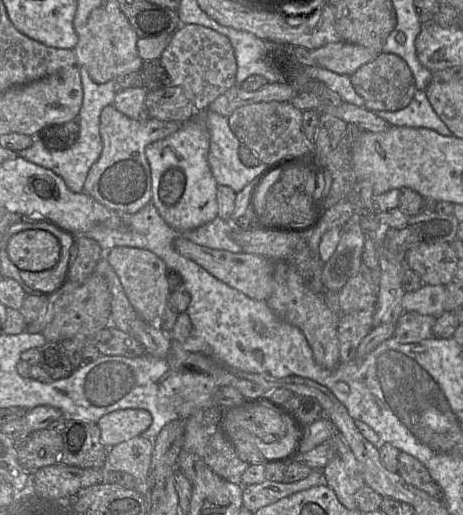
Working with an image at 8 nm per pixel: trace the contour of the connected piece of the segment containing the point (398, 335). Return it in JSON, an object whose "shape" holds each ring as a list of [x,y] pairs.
{"shape":[[[416,311],[403,312],[394,332],[394,338],[401,344],[418,343],[432,338],[432,327],[436,317],[422,315]]]}

